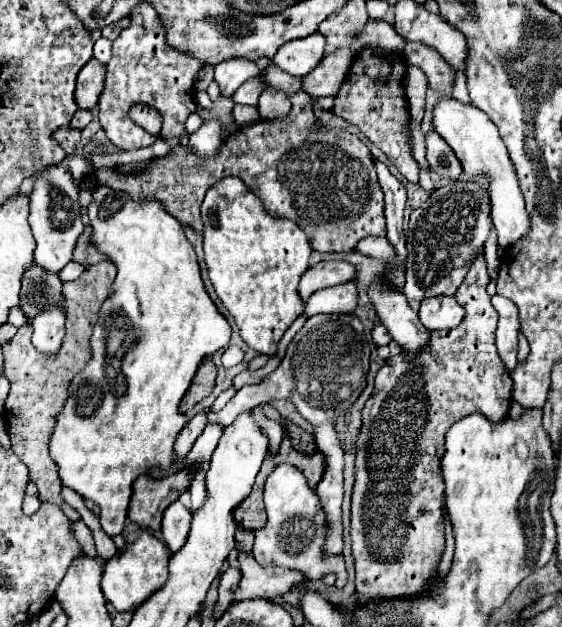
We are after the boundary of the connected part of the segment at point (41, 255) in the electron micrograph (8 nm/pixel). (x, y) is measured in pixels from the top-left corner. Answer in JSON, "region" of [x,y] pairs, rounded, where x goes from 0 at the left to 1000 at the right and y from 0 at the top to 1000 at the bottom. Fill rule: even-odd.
{"region":[[[85,265],[57,278],[60,300],[53,309],[53,364],[64,383],[60,415],[85,434],[107,434],[125,415],[139,376],[146,373],[146,335],[139,325],[139,297],[128,274],[114,265]]]}

